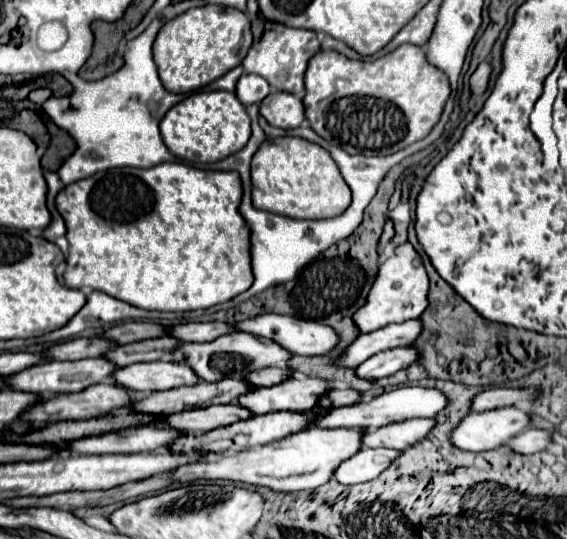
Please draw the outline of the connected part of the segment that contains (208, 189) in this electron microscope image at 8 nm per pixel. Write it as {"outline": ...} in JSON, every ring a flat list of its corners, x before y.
{"outline":[[163,162,147,170,113,168,65,186,55,198,69,240,65,284,91,286,131,306,161,312,199,310,235,298,253,282,249,228,239,214,241,192,237,172,207,172,179,162]]}

